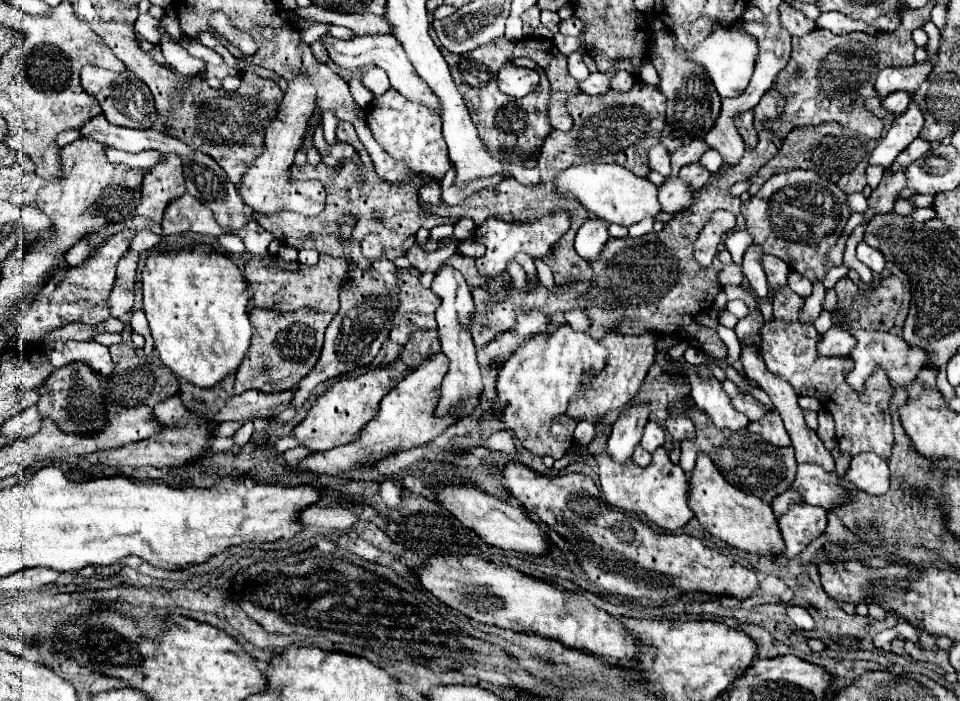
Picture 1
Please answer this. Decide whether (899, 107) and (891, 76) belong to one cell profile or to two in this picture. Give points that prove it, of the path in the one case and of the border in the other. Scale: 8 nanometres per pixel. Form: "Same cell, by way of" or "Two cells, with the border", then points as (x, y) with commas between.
Two cells, with the border (882, 100), (887, 98), (890, 93), (900, 89), (905, 89), (911, 94)

